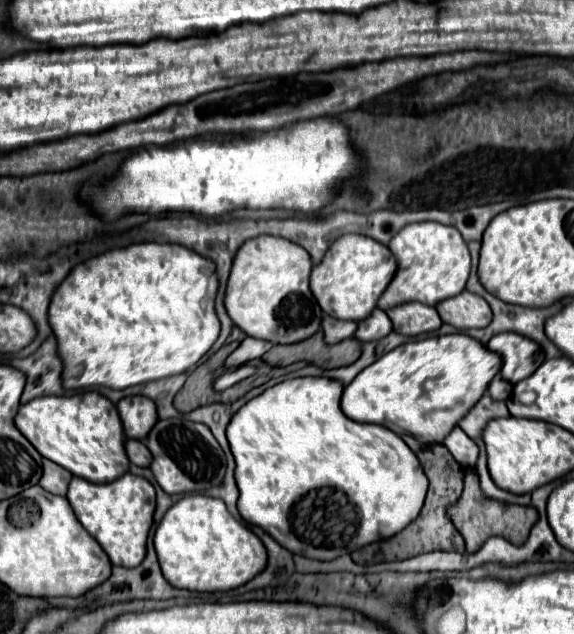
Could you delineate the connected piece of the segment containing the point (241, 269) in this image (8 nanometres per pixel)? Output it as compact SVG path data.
M278 236L250 238L238 248L224 292L224 306L232 322L252 338L272 344L294 344L310 338L322 322L322 310L314 300L308 278L312 262L308 252Z

